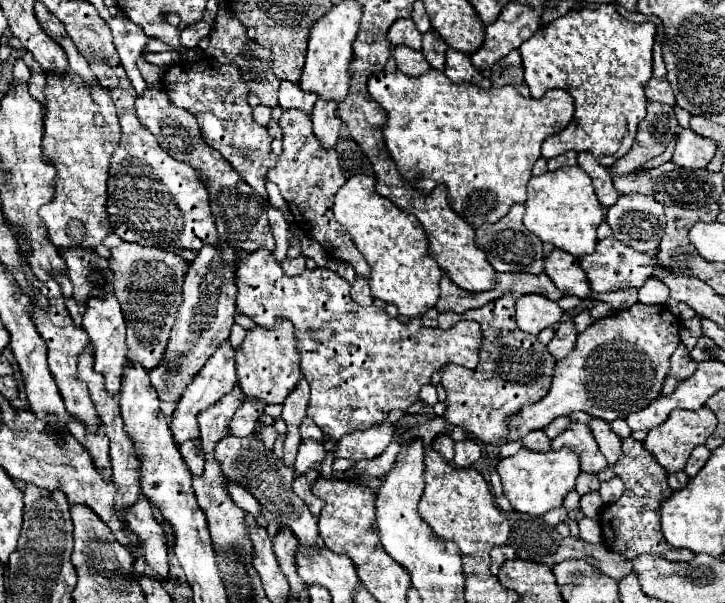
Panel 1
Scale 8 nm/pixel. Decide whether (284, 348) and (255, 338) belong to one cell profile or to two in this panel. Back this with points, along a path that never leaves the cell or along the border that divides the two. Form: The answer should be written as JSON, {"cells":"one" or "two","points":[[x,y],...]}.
{"cells":"one","points":[[270,345]]}

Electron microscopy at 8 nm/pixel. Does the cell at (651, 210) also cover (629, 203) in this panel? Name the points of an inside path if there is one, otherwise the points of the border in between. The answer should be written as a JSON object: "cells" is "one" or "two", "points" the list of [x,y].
{"cells":"one","points":[[640,206]]}

